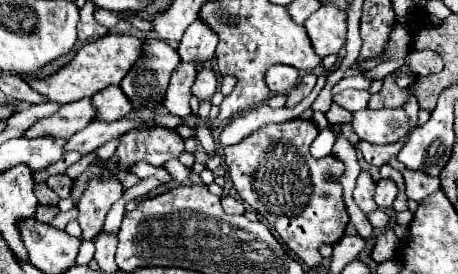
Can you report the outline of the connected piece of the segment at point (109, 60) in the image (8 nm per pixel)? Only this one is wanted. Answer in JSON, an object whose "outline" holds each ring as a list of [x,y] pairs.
{"outline":[[[104,35],[96,41],[90,41],[82,45],[76,53],[76,57],[58,73],[46,79],[34,79],[28,81],[32,89],[36,89],[40,95],[48,97],[50,101],[58,103],[72,103],[76,99],[92,97],[100,89],[106,89],[108,85],[120,85],[120,81],[126,77],[128,69],[144,55],[144,43],[130,35]]]}

